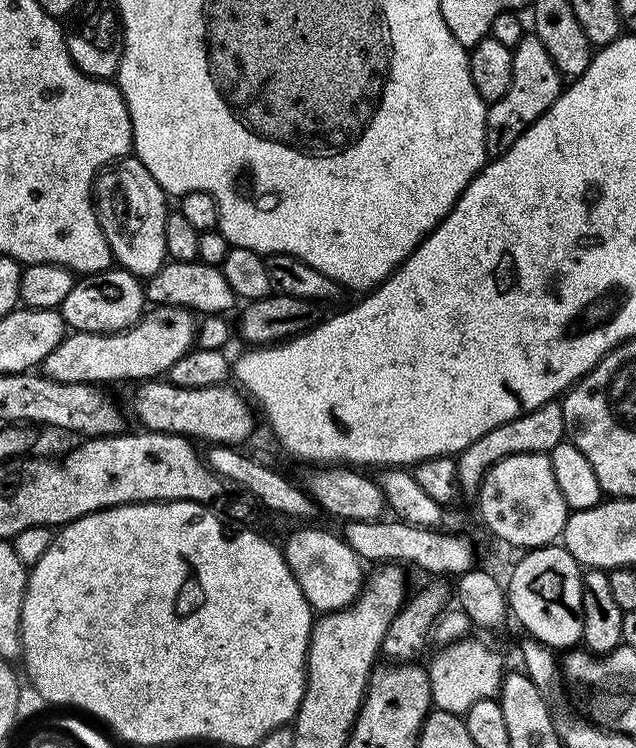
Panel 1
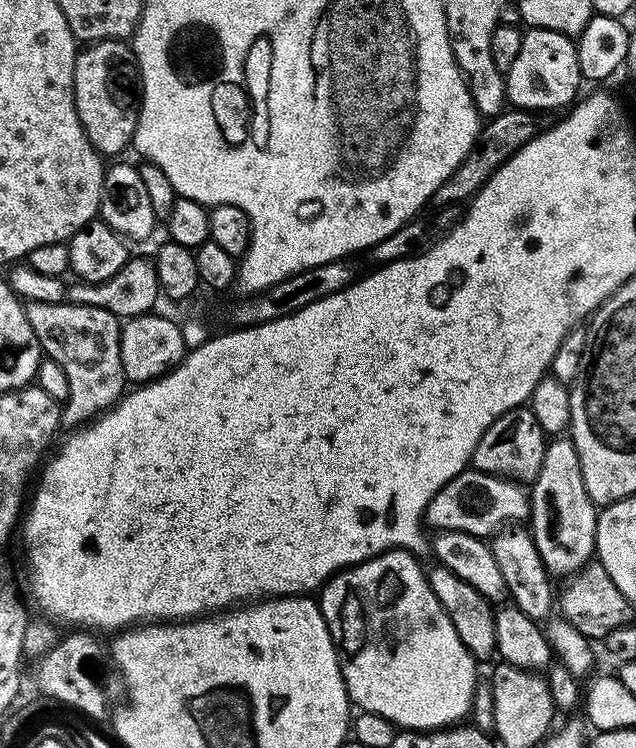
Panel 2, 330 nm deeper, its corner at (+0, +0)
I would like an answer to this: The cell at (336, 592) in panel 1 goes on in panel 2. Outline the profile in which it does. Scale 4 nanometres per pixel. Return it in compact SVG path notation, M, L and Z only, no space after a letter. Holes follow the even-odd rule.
M393 550L378 554L361 564L355 564L353 568L342 568L324 583L323 588L319 589L318 603L326 618L326 626L330 630L332 641L336 644L336 653L340 659L340 669L342 670L344 685L348 691L349 701L355 707L357 704L357 709L360 712L378 714L389 720L391 724L395 724L397 729L431 732L459 725L463 721L460 719L463 716L465 719L471 713L472 699L478 683L478 677L476 677L478 660L477 657L470 654L470 650L466 650L466 646L462 646L462 638L458 638L458 630L454 630L454 622L450 622L450 614L446 614L446 610L442 610L442 602L438 602L434 590L430 590L425 569L423 567L420 569L419 562L412 556L415 555L408 550Z

